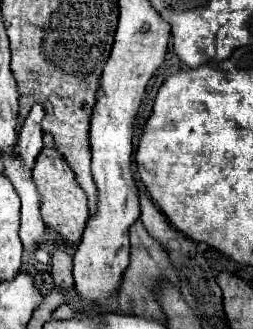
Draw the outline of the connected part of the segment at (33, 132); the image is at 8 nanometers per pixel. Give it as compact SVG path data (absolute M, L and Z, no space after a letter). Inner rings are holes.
M36 102L24 120L18 136L18 156L26 162L26 166L34 166L34 158L42 150L42 128L40 122L44 118L42 106Z

